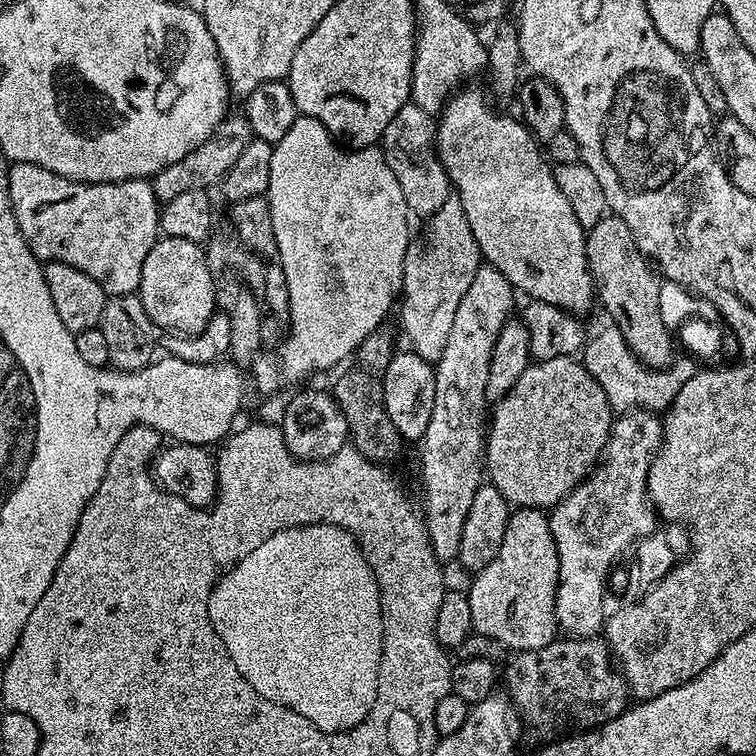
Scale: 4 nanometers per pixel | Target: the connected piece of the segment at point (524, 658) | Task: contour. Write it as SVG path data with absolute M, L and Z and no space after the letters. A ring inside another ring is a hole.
M557 638L538 650L516 652L513 657L502 668L503 691L524 723L525 738L535 746L599 728L629 707L628 684L614 667L612 654L603 639Z

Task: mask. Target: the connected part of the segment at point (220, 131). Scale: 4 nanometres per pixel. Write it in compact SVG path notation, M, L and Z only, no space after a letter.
M231 115L226 118L210 134L210 138L206 138L206 142L202 142L197 148L190 150L190 154L178 158L178 162L166 166L161 172L151 177L150 183L157 200L163 205L170 202L170 198L175 198L185 190L194 190L195 188L212 190L215 184L217 187L230 170L230 166L234 166L234 162L238 162L242 150L246 150L246 146L250 146L253 138L252 127L249 126L243 115L234 117Z

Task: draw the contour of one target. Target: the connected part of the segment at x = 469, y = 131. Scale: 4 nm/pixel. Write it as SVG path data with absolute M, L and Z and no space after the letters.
M476 86L465 87L463 90L449 96L448 102L444 106L444 111L439 113L438 127L436 129L436 151L444 164L451 187L455 189L460 197L462 210L466 210L466 220L470 222L470 230L474 234L474 242L478 242L481 257L486 258L487 263L491 264L493 268L497 268L512 283L513 289L519 290L521 293L524 291L528 298L553 304L566 312L581 314L580 312L586 311L591 304L594 304L592 271L588 269L588 259L584 249L586 229L578 222L578 218L574 218L574 209L571 208L570 202L566 202L562 190L558 190L558 182L554 182L554 174L552 173L553 165L546 159L541 145L536 137L532 135L531 130L515 115L512 115L513 117L503 116L502 113L495 112L492 109L493 101L486 95L485 89L472 87Z

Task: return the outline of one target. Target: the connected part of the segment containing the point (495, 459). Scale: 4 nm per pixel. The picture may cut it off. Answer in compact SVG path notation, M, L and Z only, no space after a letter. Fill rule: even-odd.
M559 356L558 358L529 363L528 368L522 374L522 378L518 378L518 382L514 382L514 386L501 400L495 401L493 408L496 409L493 412L491 409L490 423L486 428L486 476L491 484L500 491L502 498L506 498L509 505L516 508L551 510L562 503L587 478L589 472L600 463L604 455L604 447L608 444L608 435L614 419L612 407L606 398L606 390L602 390L602 386L598 386L595 378L585 370L583 363L572 356Z

